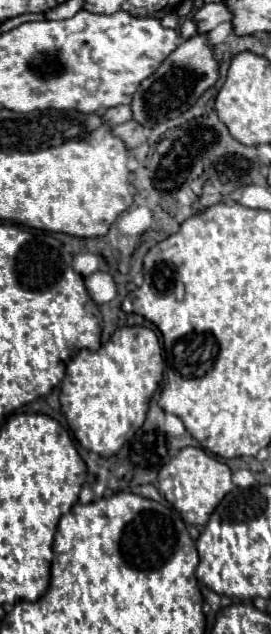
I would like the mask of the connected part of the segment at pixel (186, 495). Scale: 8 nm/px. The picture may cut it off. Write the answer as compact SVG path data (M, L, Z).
M185 447L159 471L159 493L181 513L191 525L207 525L211 513L221 499L233 489L231 469L197 447Z

